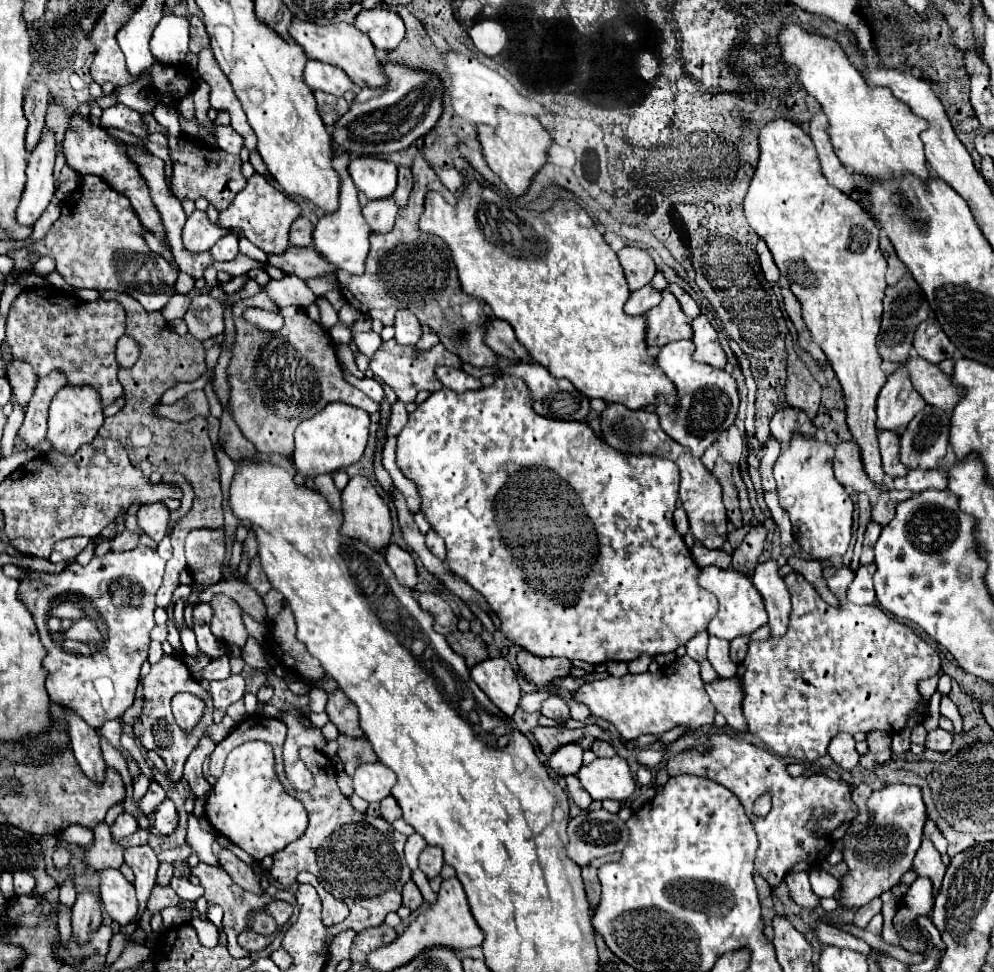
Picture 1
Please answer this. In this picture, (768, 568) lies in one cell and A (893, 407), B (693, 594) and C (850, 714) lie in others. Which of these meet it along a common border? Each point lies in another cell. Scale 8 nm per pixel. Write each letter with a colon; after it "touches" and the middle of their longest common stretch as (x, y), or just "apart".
A: apart
B: apart
C: touches (789, 613)

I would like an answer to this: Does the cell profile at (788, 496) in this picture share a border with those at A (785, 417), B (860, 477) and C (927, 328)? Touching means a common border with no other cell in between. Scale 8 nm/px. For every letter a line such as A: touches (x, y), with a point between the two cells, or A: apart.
A: touches (799, 432)
B: touches (834, 472)
C: apart

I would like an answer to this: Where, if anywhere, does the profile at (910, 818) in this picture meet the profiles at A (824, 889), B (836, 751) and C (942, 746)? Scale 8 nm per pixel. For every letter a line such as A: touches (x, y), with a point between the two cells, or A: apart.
A: touches (838, 888)
B: apart
C: apart

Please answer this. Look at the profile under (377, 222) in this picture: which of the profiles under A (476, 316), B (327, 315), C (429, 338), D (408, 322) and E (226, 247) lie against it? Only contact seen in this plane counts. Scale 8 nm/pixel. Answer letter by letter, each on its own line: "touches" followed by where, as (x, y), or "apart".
A: touches (391, 227)
B: apart
C: apart
D: apart
E: apart

